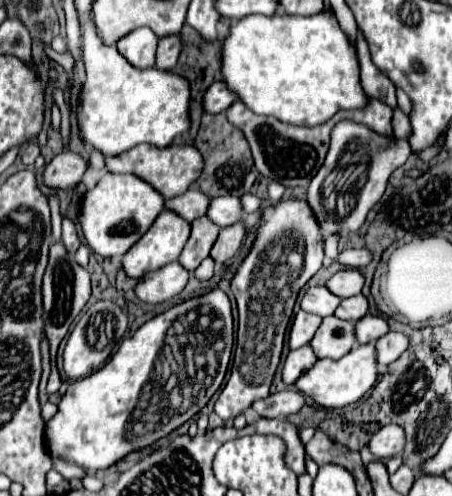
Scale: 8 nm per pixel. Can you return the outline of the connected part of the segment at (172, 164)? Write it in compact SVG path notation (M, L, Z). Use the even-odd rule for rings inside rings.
M139 144L125 154L117 156L105 156L105 168L107 172L115 174L133 174L147 184L151 184L163 198L175 198L183 194L199 176L203 170L203 158L195 146L167 146L167 148L157 148L151 144Z

